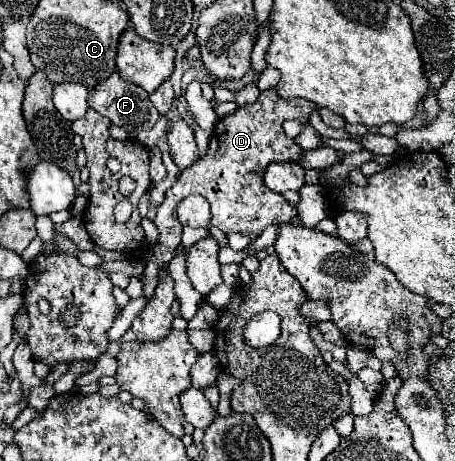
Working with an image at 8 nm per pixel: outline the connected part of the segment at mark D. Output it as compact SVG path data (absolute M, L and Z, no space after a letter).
M272 88L260 92L254 104L246 104L238 108L234 114L228 114L216 124L214 134L210 136L208 154L202 156L194 168L184 170L174 186L166 192L162 206L158 206L156 226L160 230L160 244L152 248L154 264L144 266L144 296L152 296L158 284L158 270L166 266L180 244L182 224L176 216L176 206L190 194L202 194L210 202L212 224L220 228L224 234L240 232L250 240L256 240L268 224L290 222L296 216L296 208L284 200L282 194L272 192L264 184L264 172L274 162L298 162L304 156L304 150L296 140L284 134L284 120L294 118L302 124L310 122L310 114L320 112L314 102L306 100L284 100Z

